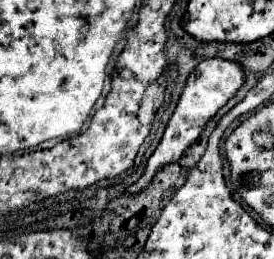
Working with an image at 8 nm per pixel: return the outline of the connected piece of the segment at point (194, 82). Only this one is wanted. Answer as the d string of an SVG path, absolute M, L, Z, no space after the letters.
M210 58L210 60L202 60L194 70L192 74L188 76L186 80L186 86L180 94L180 100L178 100L178 106L172 114L172 118L168 120L168 126L164 130L164 136L158 144L158 148L154 150L154 154L148 158L148 164L146 164L146 170L142 174L142 178L138 182L134 182L132 186L128 186L128 194L138 194L142 192L150 182L152 178L156 176L158 170L162 170L164 166L168 164L174 164L182 158L182 154L192 146L192 142L196 142L196 138L200 136L200 132L204 130L206 122L238 92L238 88L242 86L244 82L244 72L242 68L238 68L238 64L230 62L230 60L222 60L222 58Z

